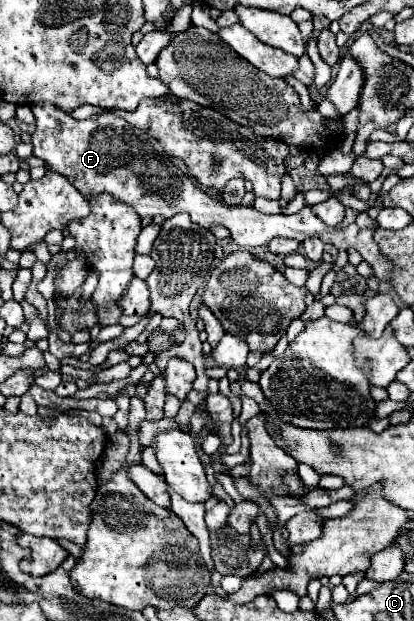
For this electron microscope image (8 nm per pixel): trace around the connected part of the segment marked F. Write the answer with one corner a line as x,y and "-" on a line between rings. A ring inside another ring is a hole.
36,103
31,105
31,110
36,120
36,131
32,135
34,157
46,161
54,171
74,181
76,189
86,197
110,193
116,199
134,207
140,217
164,215
166,219
170,219
174,215
186,213
194,223
202,227
220,223
230,229
232,239
240,247
260,247
274,237
286,237
296,241
318,237
324,243
336,247
338,251
356,249
364,257
364,261
368,261
380,281
388,283
392,279
390,263
386,261
386,257
382,257
378,245
374,245
374,229
360,229
356,223
342,229
328,227
310,211
308,205
294,215
262,215
254,207
234,207
220,203
200,191
164,155
164,149
156,139
152,139
138,127
130,127
122,117
114,113
102,113
84,121
76,121
74,117
70,117
51,103

